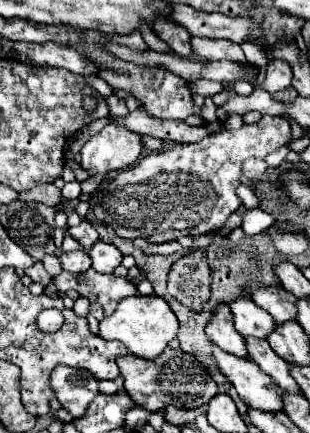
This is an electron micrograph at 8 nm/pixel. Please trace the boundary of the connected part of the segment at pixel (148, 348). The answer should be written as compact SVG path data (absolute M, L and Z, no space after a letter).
M133 295L127 299L121 299L115 313L105 315L105 319L99 323L99 337L109 341L109 339L117 339L121 343L125 343L125 347L129 349L129 353L143 357L143 359L155 359L171 339L175 339L179 331L179 323L175 313L171 311L171 307L167 305L167 301L163 297L157 295Z

